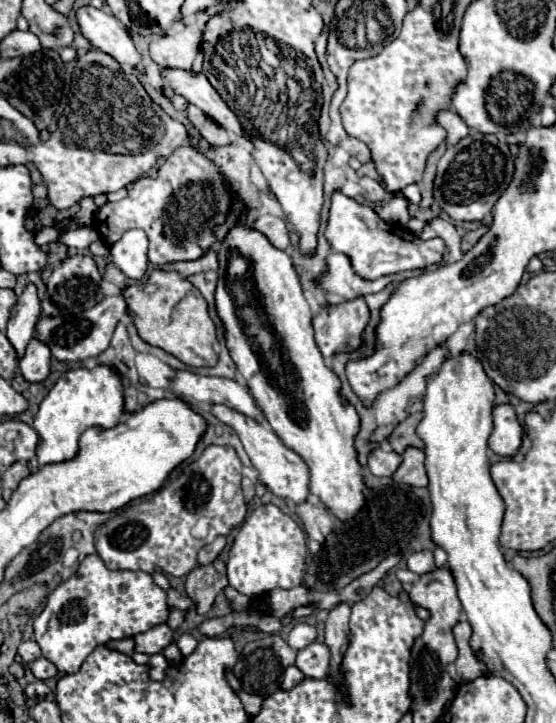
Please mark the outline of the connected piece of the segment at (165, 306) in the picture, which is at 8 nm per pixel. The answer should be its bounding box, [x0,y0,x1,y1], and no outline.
[122,270,218,366]

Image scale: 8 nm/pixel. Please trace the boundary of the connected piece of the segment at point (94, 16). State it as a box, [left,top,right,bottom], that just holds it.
[78,6,142,68]

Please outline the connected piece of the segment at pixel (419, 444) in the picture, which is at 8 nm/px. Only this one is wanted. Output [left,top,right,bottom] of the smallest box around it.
[388,412,424,454]

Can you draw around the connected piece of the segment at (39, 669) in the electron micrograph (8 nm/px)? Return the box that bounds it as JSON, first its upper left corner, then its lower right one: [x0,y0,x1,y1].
[30,658,58,680]

